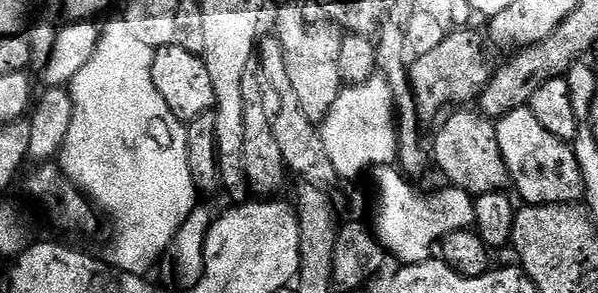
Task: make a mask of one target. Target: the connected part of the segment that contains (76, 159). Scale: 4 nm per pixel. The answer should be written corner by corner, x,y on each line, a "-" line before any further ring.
124,20
110,22
104,26
100,40
96,44
96,52
92,52
92,60
76,72
76,76
69,84
68,91
72,102
72,124
69,125
67,139
64,140
63,148
60,153
60,165
62,171
66,173
67,178
90,199
91,203
103,215
114,221
114,239
110,242
109,265
116,270
123,270
126,274
137,274
139,276
149,275
149,270
159,265
160,259
167,253
169,246
172,244
174,233
184,224
189,214
196,207
196,187
192,180
192,172
188,172
188,148
186,147
186,126
178,122
168,112
168,104
164,104
164,96
156,92
156,84
152,80
152,60
154,59
154,50
148,44
144,44
136,37

